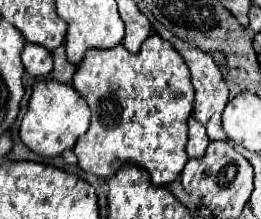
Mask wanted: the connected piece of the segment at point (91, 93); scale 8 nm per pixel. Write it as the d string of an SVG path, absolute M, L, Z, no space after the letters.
M150 35L142 43L140 53L130 53L124 45L116 45L112 49L90 49L76 69L74 89L92 109L92 123L74 145L78 167L82 171L106 179L114 175L120 165L138 163L138 167L144 167L150 173L154 185L168 185L180 175L188 161L184 147L188 139L186 123L194 105L194 87L190 83L190 71L172 43L160 35Z

